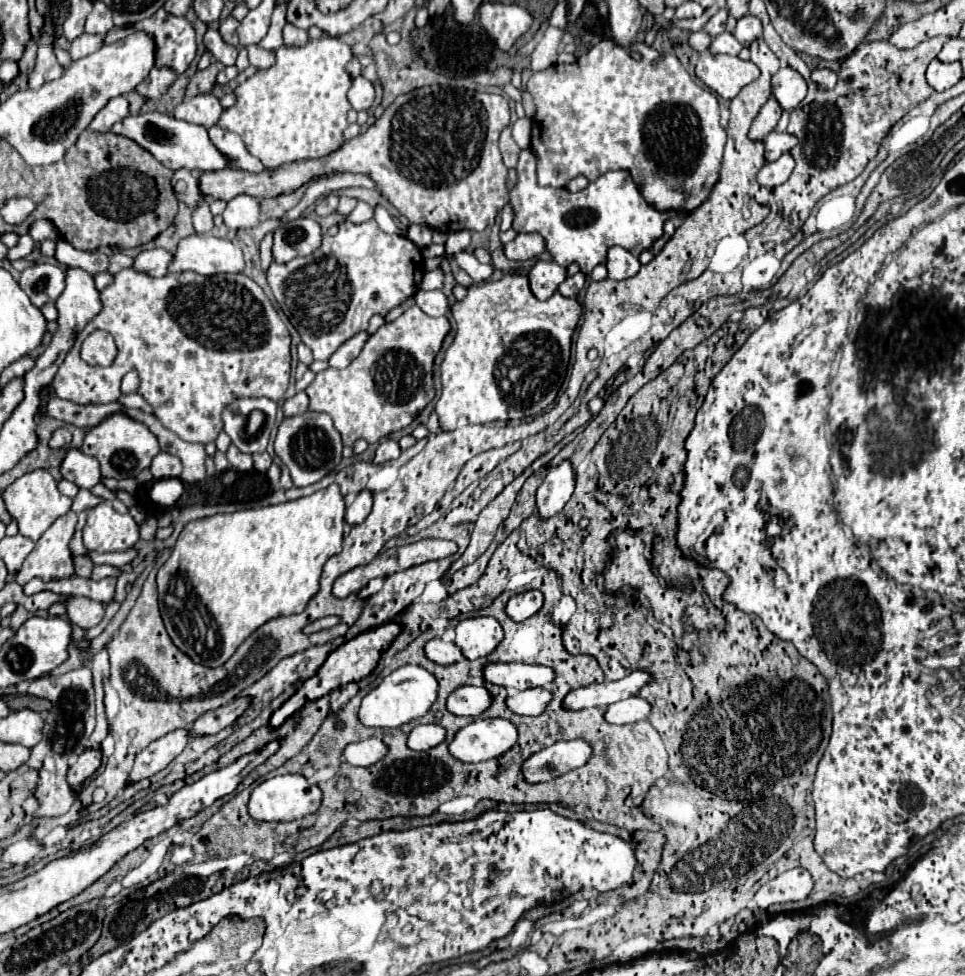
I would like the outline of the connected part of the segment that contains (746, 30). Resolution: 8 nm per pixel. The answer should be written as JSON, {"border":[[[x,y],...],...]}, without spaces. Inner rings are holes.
{"border":[[[747,13],[745,17],[737,19],[737,27],[735,27],[733,35],[737,37],[739,43],[743,43],[747,47],[753,39],[757,39],[761,35],[761,21],[755,15]]]}

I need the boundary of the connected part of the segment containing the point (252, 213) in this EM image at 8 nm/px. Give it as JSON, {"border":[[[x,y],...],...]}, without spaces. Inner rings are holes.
{"border":[[[237,195],[227,203],[223,221],[229,229],[247,229],[259,225],[259,201],[249,195]]]}

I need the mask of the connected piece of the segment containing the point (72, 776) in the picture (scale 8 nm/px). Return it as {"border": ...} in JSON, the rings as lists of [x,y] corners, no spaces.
{"border":[[[85,749],[85,753],[79,755],[79,759],[69,767],[67,771],[67,783],[71,789],[77,789],[83,785],[85,779],[89,779],[101,765],[101,751],[99,749]]]}

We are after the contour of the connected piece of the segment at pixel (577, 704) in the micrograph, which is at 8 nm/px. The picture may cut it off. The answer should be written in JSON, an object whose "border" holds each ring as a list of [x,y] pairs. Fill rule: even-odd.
{"border":[[[633,671],[619,681],[607,679],[603,683],[591,683],[587,687],[569,691],[569,695],[563,699],[563,709],[571,709],[571,711],[589,709],[589,707],[603,709],[611,703],[637,695],[637,691],[649,681],[651,681],[651,677],[645,671]]]}

